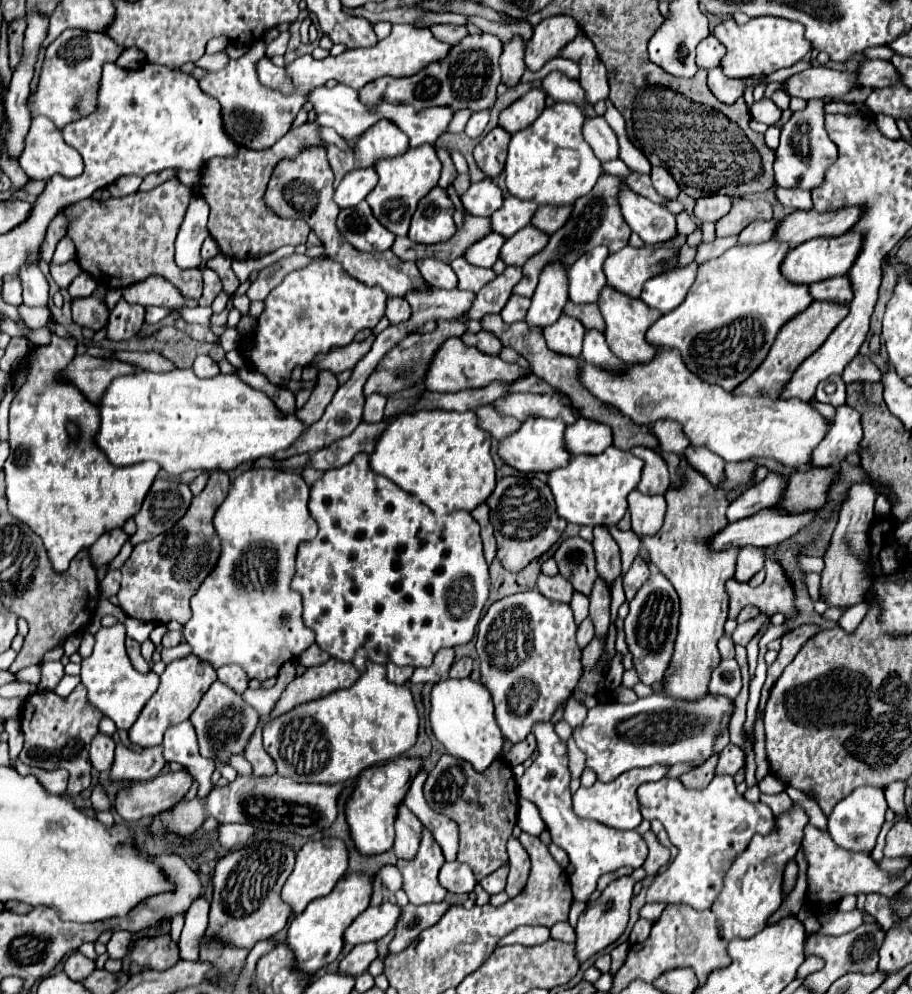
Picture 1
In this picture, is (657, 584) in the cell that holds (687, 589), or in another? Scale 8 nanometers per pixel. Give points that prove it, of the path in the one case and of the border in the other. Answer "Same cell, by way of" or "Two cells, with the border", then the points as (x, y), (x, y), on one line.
Two cells, with the border (655, 570), (658, 570), (667, 577), (667, 580), (677, 591), (680, 600), (677, 637), (674, 639), (672, 658), (667, 667)

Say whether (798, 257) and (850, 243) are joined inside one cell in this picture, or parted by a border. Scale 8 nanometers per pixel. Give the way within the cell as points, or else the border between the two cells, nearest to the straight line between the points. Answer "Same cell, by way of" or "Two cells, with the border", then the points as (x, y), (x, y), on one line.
Same cell, by way of (797, 254), (813, 255)

